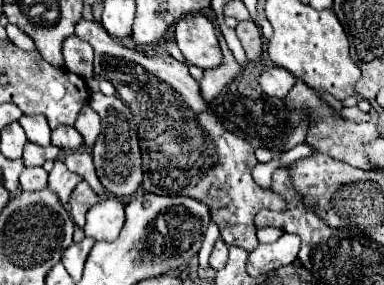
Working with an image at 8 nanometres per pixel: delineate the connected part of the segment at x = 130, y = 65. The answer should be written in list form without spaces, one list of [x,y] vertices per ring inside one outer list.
[[[80,19],[74,35],[94,47],[94,75],[108,81],[132,81],[140,85],[144,95],[144,113],[138,121],[138,137],[142,149],[144,189],[158,195],[186,195],[204,201],[210,207],[210,219],[218,225],[220,237],[226,245],[236,245],[246,251],[256,249],[254,217],[260,209],[284,211],[286,201],[270,189],[254,183],[250,171],[256,165],[254,149],[234,133],[228,133],[200,97],[200,87],[188,73],[188,65],[176,61],[172,55],[144,55],[136,49],[124,47],[112,39],[100,23]]]

